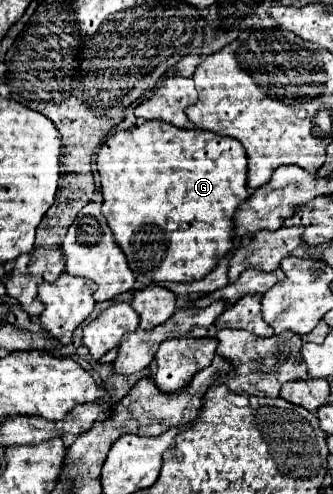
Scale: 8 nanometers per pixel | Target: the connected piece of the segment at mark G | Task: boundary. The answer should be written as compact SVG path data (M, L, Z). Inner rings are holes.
M150 120L144 122L132 130L124 130L124 132L116 132L114 136L110 136L102 148L96 154L96 164L98 164L98 174L100 174L100 184L102 184L102 194L104 194L104 202L102 202L102 214L114 234L114 240L118 242L118 246L122 248L122 252L128 258L130 268L136 274L144 274L146 278L150 278L152 282L194 282L194 280L202 280L208 272L212 272L216 268L216 264L224 258L224 254L228 254L234 246L234 238L236 238L236 230L234 230L234 214L240 208L242 202L246 202L250 198L250 188L246 184L246 152L244 146L228 136L220 136L214 132L206 132L206 130L182 130L182 128L174 128L168 122L160 122L160 120Z

